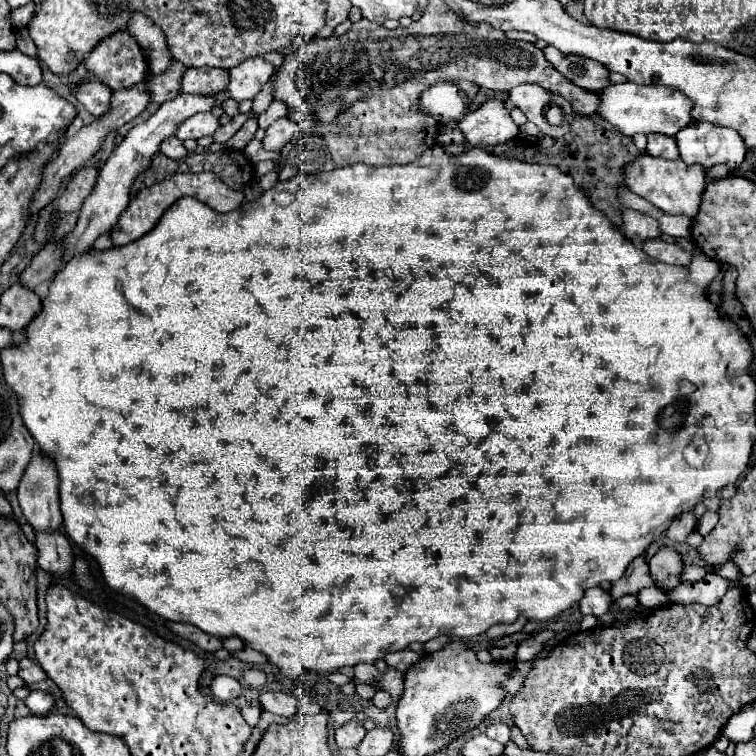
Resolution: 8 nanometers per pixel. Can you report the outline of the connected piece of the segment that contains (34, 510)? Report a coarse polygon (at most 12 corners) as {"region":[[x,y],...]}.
{"region":[[34,452],[16,494],[36,532],[62,526],[52,460]]}

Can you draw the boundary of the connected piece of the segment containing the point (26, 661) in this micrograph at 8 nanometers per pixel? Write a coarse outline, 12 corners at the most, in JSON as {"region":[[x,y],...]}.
{"region":[[20,660],[18,676],[26,684],[46,678],[36,662]]}

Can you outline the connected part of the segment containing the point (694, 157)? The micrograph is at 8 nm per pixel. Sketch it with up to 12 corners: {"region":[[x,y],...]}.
{"region":[[690,122],[676,136],[680,158],[706,172],[738,168],[746,144],[732,128]]}

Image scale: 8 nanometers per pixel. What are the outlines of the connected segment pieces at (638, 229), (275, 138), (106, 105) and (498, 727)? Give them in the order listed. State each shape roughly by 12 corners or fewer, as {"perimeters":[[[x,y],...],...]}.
{"perimeters":[[[622,208],[624,236],[634,244],[662,234],[654,218]],[[288,116],[278,118],[262,140],[266,150],[280,150],[300,134]],[[98,78],[72,90],[96,118],[110,112],[112,90]],[[504,722],[486,728],[486,736],[506,744],[510,728]]]}

